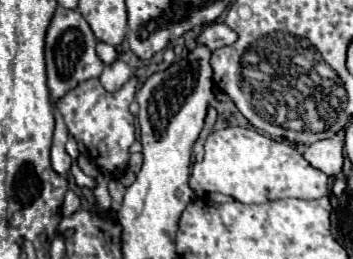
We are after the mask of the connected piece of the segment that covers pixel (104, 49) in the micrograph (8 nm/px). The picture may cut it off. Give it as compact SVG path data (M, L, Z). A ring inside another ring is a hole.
M99 42L99 44L97 44L97 54L99 54L99 58L101 58L105 64L111 64L113 60L117 60L115 48L109 46L109 44L105 44L105 42Z

